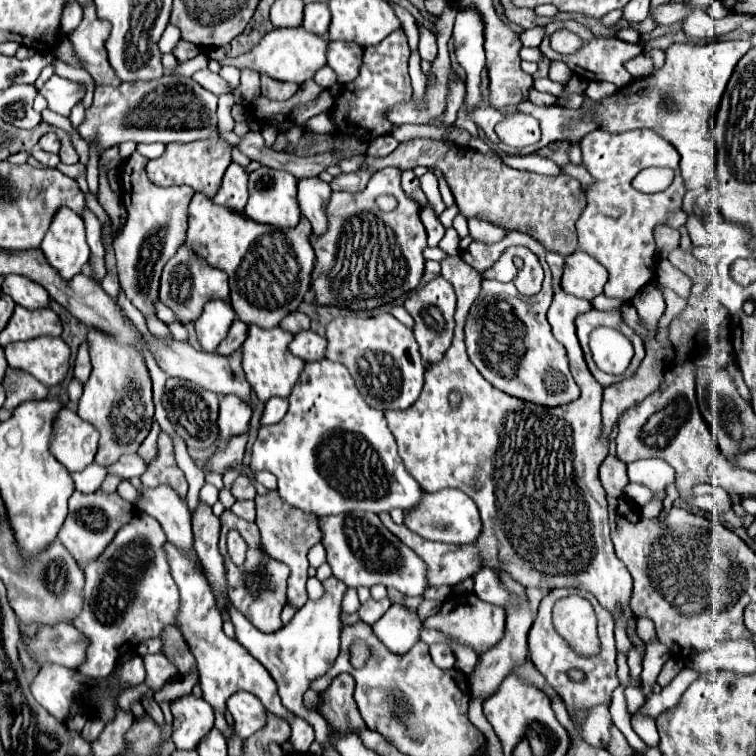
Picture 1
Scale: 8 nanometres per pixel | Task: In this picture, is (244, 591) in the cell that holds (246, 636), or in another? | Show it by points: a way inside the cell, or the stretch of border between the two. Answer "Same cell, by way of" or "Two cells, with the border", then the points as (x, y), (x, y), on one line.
Two cells, with the border (226, 595), (234, 604), (234, 607), (240, 613), (243, 613), (246, 619), (249, 619), (260, 631), (273, 633), (283, 626)

